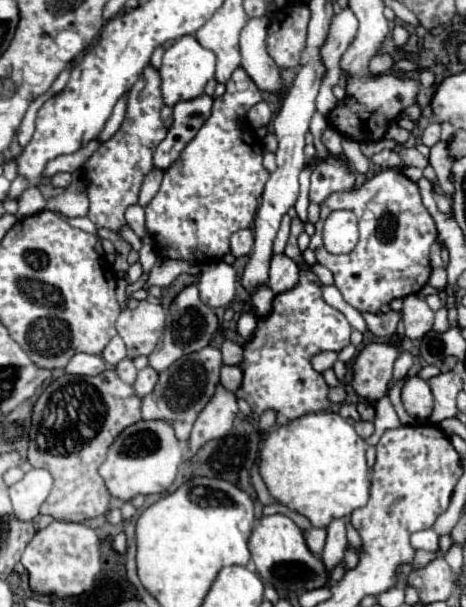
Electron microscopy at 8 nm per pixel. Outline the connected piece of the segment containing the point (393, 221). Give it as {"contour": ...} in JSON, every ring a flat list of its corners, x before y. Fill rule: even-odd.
{"contour":[[384,169,362,187,332,193,322,203,320,221,316,223,310,249,316,253,316,261,334,273,334,285,340,289,346,303,358,311,378,313,382,305,388,305,398,297,414,295,428,283,432,273,428,251,436,237,434,219,422,205,418,185,396,169],[336,209,350,209,358,217,360,241,348,255,332,255,322,243,324,219]]}

